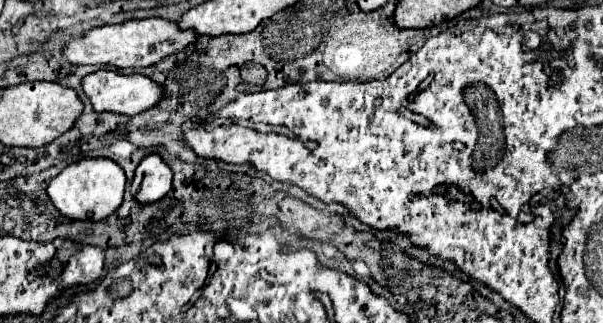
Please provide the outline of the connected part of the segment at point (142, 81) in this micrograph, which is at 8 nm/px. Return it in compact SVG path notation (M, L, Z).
M97 70L89 76L85 76L81 80L81 86L83 86L85 96L91 100L95 112L119 112L119 114L127 114L127 116L139 114L139 112L155 106L163 96L163 90L147 76L143 76L143 74L125 76L125 74L117 74L113 70Z

